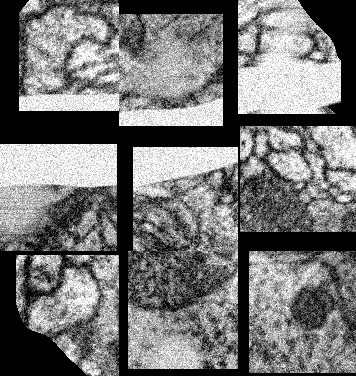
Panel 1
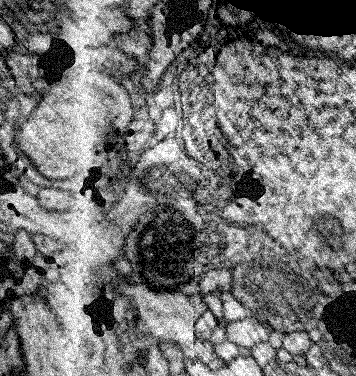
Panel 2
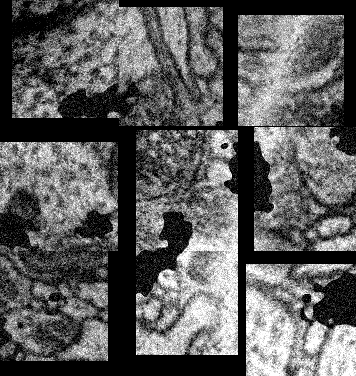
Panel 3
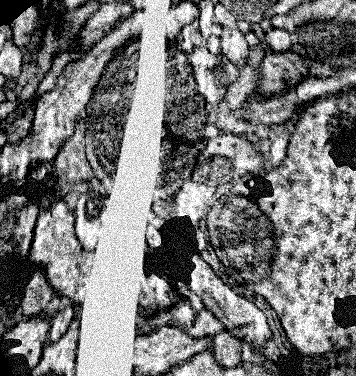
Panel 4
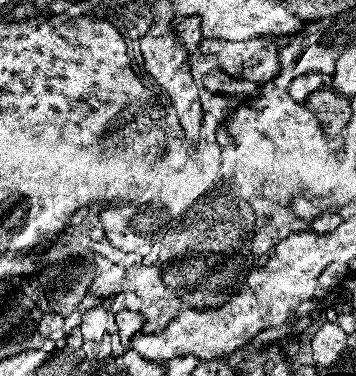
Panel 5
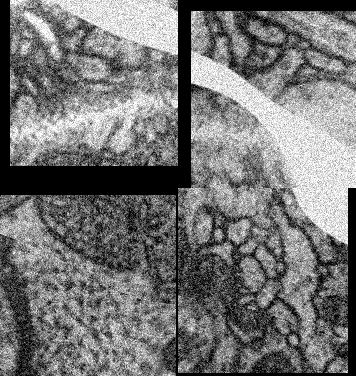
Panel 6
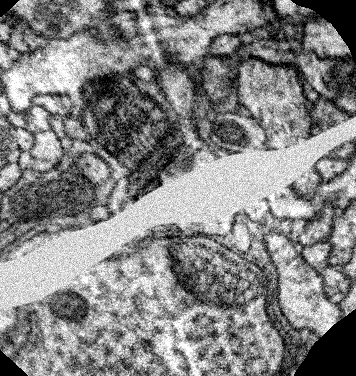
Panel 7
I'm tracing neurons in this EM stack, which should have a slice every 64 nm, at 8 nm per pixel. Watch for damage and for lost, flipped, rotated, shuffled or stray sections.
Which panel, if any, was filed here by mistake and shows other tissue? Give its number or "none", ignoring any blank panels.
none

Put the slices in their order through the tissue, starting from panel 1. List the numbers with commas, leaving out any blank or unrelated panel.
1, 6, 3, 2, 7, 5, 4

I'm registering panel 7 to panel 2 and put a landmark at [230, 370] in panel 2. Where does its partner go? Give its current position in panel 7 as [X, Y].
[25, 106]

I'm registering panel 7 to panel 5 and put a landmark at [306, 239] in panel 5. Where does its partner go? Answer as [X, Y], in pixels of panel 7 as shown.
[195, 49]

